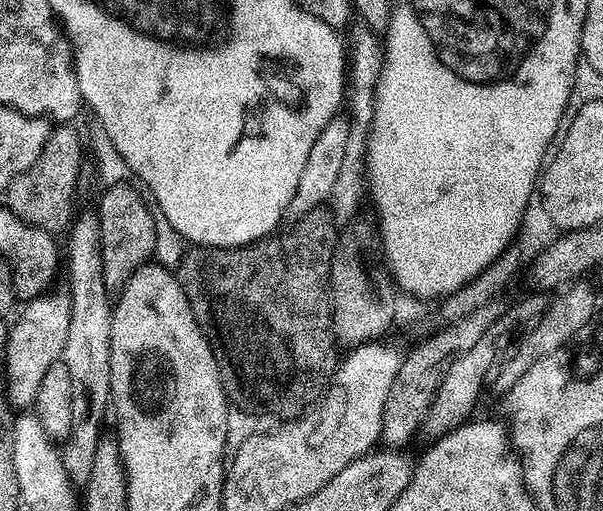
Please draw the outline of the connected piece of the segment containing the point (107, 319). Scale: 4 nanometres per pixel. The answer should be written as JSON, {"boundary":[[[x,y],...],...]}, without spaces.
{"boundary":[[[92,217],[86,218],[80,223],[78,222],[79,221],[71,227],[70,235],[72,234],[72,239],[68,242],[68,256],[66,252],[66,262],[68,258],[68,280],[72,284],[72,286],[70,285],[72,308],[70,316],[70,333],[66,336],[66,348],[64,349],[62,361],[66,364],[66,368],[70,368],[70,380],[72,381],[72,387],[74,388],[74,416],[72,417],[72,427],[69,428],[66,437],[62,442],[62,457],[64,460],[64,468],[72,482],[76,484],[79,484],[79,482],[80,484],[87,484],[90,480],[91,469],[94,468],[94,452],[97,451],[98,444],[102,437],[102,431],[100,431],[100,429],[104,426],[104,413],[109,413],[110,410],[110,399],[112,396],[112,385],[110,384],[110,348],[112,347],[112,308],[114,305],[114,298],[113,295],[109,294],[108,289],[106,288],[106,280],[102,280],[102,252],[100,251],[99,221],[97,221],[95,217]]]}

